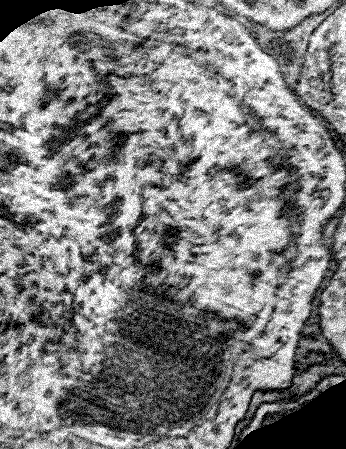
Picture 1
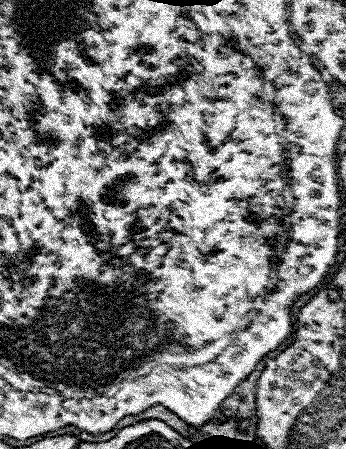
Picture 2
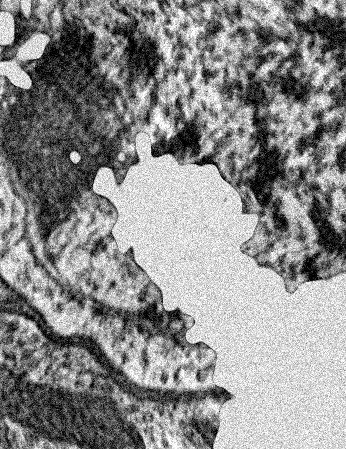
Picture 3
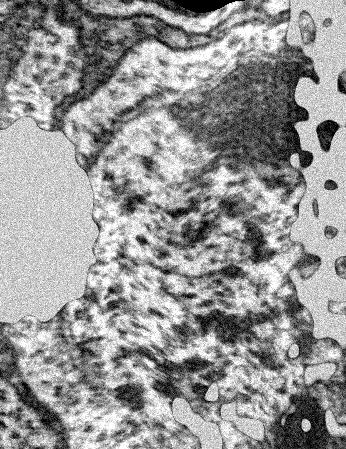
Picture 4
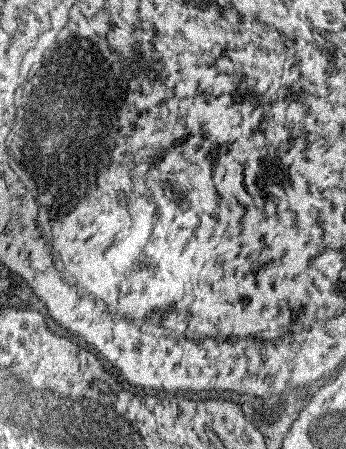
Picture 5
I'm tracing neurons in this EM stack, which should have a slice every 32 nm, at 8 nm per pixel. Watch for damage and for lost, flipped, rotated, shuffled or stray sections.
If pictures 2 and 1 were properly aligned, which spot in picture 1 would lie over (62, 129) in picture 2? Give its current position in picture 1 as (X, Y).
(30, 205)

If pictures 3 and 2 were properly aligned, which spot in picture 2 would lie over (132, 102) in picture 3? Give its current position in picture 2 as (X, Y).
(53, 275)

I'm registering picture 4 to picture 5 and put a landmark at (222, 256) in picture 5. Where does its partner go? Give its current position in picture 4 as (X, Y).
(130, 273)

